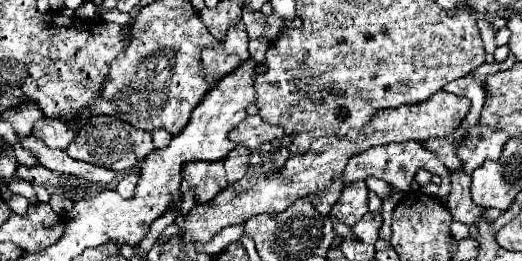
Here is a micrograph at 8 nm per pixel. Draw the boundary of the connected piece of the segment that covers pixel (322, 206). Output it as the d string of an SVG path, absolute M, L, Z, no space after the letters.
M439 91L431 95L427 101L421 101L419 105L401 105L395 109L381 109L375 115L375 121L371 125L359 131L351 131L347 133L347 137L319 137L319 141L315 141L307 153L291 155L285 167L279 169L275 175L265 179L255 179L255 181L245 175L233 185L227 185L213 201L195 205L185 219L183 241L209 243L227 225L243 223L245 217L259 215L259 213L279 213L299 197L305 197L311 193L315 193L315 209L327 215L333 203L339 199L339 193L343 189L341 173L353 155L385 143L401 143L411 139L427 141L429 137L451 135L462 124L469 109L471 109L471 101L467 97L457 97L453 93Z

